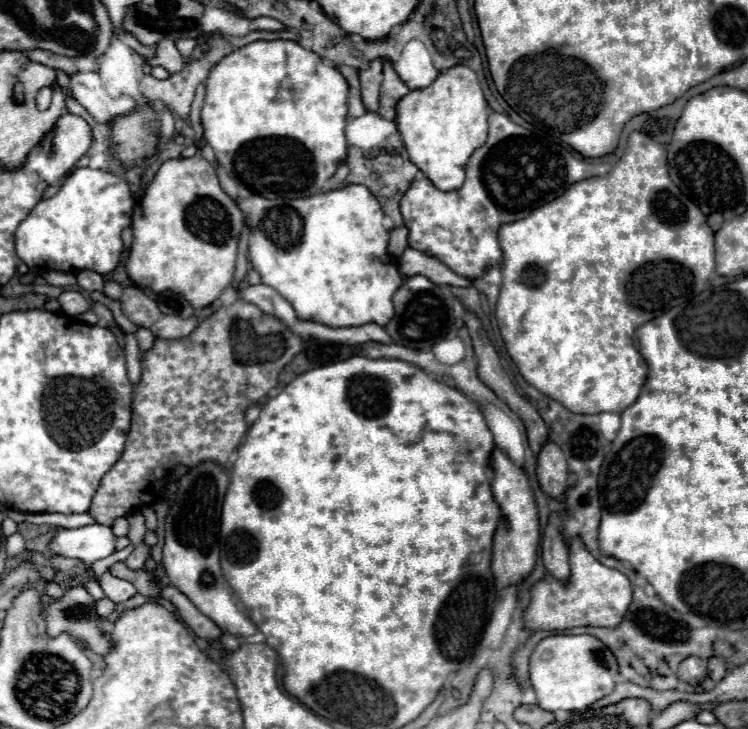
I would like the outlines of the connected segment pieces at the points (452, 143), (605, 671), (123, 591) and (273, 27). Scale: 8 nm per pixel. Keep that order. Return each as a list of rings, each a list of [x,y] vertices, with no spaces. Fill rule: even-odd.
[[[464,64],[452,66],[438,74],[428,88],[410,90],[396,104],[396,126],[410,154],[410,160],[444,192],[460,188],[464,166],[472,152],[486,142],[488,104],[480,82]]]
[[[554,634],[544,638],[530,654],[530,684],[536,692],[536,704],[548,712],[576,710],[584,712],[596,700],[608,696],[618,682],[618,664],[612,652],[594,636]]]
[[[108,572],[100,578],[100,586],[102,586],[106,598],[110,598],[112,602],[126,602],[128,598],[132,598],[136,594],[136,588],[130,582],[120,580]]]
[[[256,18],[250,20],[250,30],[268,30],[268,32],[280,32],[286,30],[286,26],[274,18]]]

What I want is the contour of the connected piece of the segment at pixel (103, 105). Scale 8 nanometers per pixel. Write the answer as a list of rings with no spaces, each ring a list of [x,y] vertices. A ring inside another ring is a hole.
[[[78,72],[70,78],[70,82],[74,98],[90,112],[90,116],[100,126],[112,126],[112,120],[138,108],[138,102],[134,98],[110,98],[108,92],[102,88],[102,80],[96,72]]]

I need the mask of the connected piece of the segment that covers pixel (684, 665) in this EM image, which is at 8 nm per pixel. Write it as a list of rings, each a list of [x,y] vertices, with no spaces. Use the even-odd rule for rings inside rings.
[[[696,656],[682,660],[678,666],[678,678],[692,684],[692,686],[702,684],[706,678],[706,660],[696,658]]]

